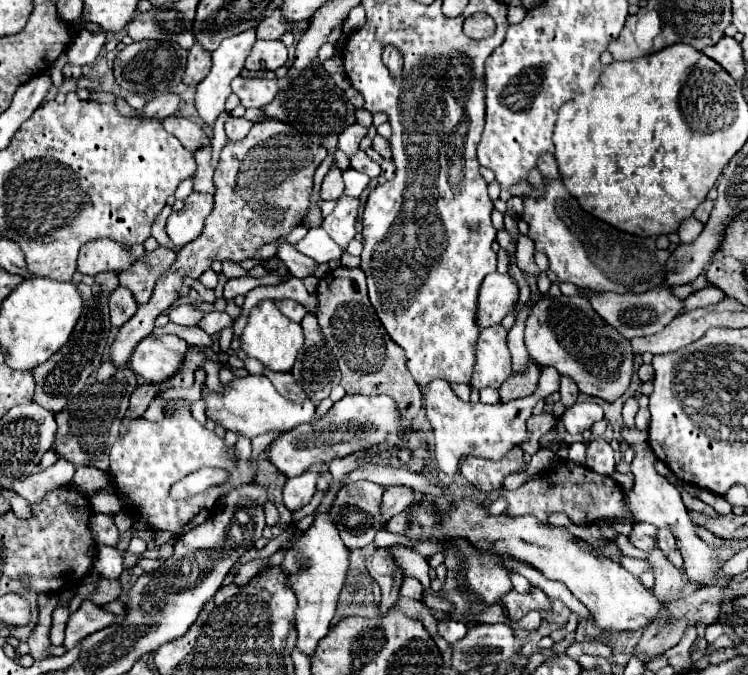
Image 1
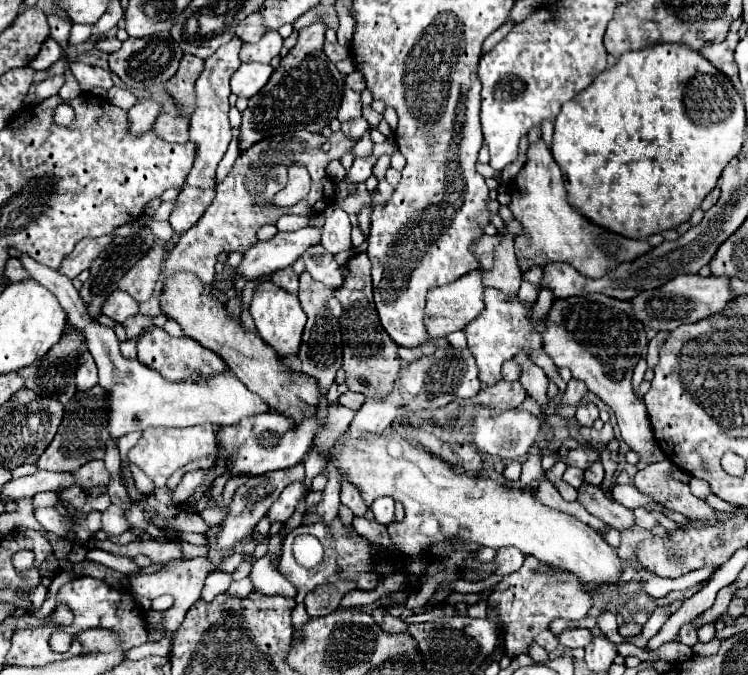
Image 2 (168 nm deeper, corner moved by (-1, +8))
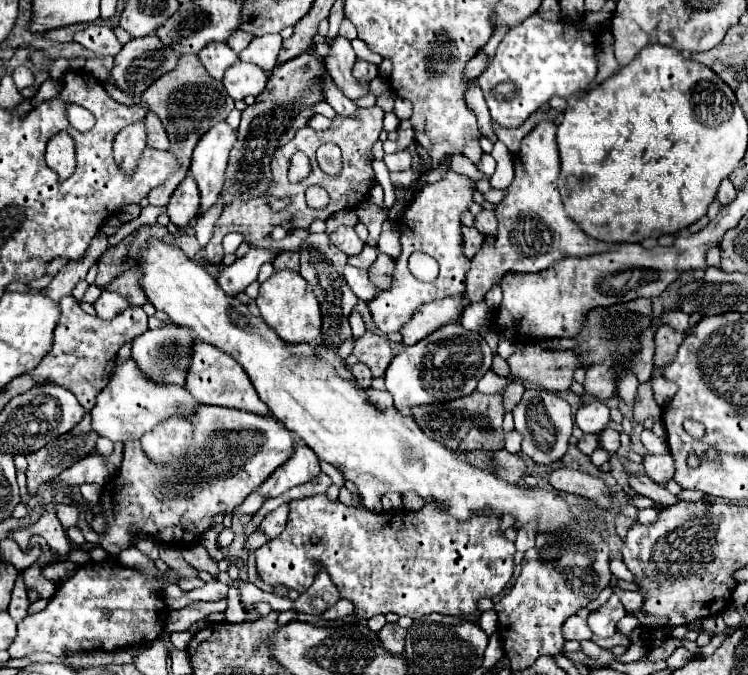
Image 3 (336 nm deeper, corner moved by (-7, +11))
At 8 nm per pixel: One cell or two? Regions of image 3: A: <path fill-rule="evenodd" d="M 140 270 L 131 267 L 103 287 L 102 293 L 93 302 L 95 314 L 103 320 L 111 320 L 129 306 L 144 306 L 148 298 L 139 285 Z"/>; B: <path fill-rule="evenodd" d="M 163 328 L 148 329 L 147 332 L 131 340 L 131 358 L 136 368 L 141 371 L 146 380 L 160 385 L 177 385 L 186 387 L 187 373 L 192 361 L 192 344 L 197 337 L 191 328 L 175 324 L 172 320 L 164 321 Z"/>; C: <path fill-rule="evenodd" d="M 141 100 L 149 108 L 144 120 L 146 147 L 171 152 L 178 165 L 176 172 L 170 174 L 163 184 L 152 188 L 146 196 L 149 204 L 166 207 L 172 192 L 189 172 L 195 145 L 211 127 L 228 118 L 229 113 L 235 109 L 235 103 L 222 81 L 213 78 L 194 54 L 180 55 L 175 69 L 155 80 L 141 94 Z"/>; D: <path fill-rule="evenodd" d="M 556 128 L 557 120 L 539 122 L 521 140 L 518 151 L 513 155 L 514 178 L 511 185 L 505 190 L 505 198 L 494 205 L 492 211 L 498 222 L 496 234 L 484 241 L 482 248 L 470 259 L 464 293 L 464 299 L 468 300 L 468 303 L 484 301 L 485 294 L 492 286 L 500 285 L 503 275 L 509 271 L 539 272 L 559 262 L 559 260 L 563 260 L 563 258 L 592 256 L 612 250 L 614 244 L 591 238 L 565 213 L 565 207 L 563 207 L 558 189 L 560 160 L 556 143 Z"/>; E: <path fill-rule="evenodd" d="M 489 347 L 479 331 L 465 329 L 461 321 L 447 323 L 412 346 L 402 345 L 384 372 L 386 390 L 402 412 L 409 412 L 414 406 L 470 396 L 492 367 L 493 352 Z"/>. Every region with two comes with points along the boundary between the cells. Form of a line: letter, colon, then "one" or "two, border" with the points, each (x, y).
A: two, border (102, 290), (107, 289), (119, 293), (130, 305)
B: one
C: two, border (149, 111), (161, 121), (164, 127), (169, 143), (168, 150)
D: one
E: one

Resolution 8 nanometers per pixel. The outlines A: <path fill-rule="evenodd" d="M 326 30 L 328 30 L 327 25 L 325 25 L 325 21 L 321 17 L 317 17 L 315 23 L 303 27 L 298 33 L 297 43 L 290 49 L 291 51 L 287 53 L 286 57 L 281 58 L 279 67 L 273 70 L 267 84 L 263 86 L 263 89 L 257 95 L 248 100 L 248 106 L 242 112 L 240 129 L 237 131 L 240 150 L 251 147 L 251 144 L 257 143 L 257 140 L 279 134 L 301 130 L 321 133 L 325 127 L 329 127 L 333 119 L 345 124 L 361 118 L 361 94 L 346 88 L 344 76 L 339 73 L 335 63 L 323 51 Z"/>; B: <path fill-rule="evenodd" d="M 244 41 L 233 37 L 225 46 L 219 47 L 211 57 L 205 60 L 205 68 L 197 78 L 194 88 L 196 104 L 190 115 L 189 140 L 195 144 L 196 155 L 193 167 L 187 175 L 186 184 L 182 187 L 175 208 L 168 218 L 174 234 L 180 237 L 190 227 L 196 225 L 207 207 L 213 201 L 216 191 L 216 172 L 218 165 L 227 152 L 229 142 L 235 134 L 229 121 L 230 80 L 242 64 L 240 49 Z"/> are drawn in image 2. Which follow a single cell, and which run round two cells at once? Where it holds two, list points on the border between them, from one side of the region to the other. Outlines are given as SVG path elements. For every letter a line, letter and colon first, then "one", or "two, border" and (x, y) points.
A: two, border (345, 87), (340, 103), (336, 118)
B: two, border (186, 184), (198, 188), (213, 189)

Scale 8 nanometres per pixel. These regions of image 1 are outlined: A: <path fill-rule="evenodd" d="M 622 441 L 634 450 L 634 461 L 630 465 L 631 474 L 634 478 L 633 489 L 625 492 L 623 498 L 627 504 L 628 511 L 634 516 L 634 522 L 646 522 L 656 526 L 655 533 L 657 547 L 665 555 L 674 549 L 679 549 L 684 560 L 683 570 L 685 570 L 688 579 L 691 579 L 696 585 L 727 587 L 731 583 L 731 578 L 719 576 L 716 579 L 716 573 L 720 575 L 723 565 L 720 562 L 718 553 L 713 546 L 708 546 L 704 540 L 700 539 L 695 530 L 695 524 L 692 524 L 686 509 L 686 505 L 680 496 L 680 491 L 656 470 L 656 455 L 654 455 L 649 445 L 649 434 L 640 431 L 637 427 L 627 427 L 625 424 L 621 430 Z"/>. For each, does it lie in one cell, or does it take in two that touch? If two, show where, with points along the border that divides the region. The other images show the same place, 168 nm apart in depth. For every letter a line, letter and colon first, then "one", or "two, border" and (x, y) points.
A: two, border (657, 528), (667, 528), (673, 534), (677, 547)

